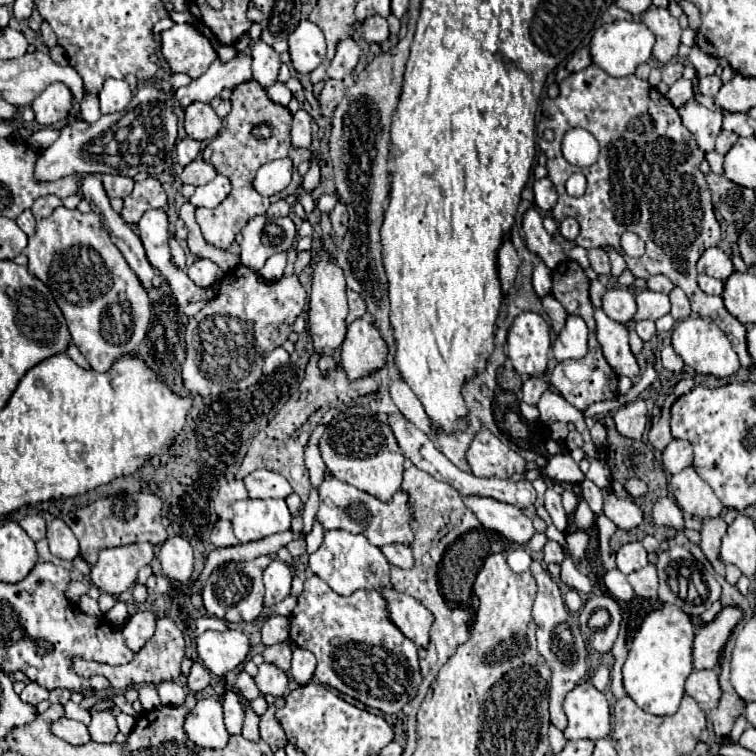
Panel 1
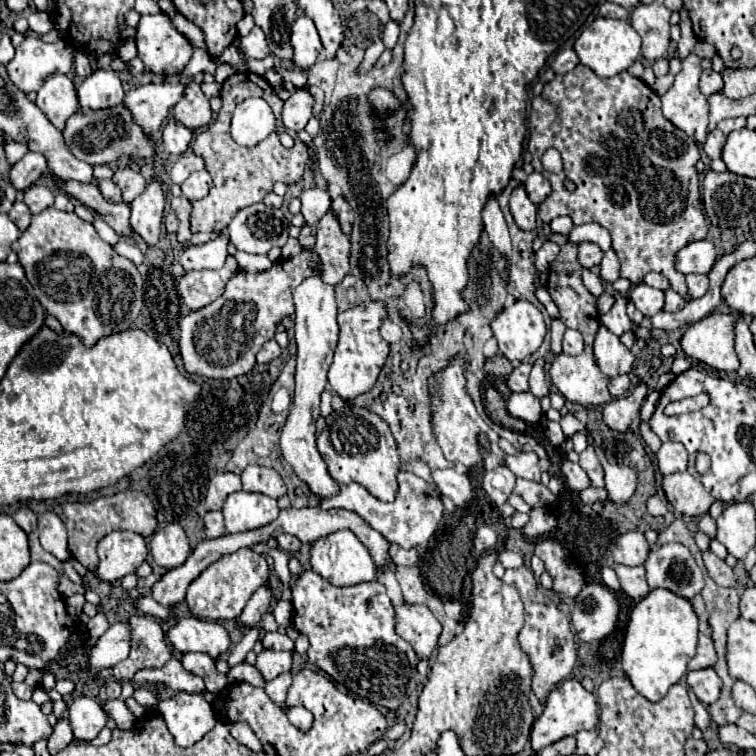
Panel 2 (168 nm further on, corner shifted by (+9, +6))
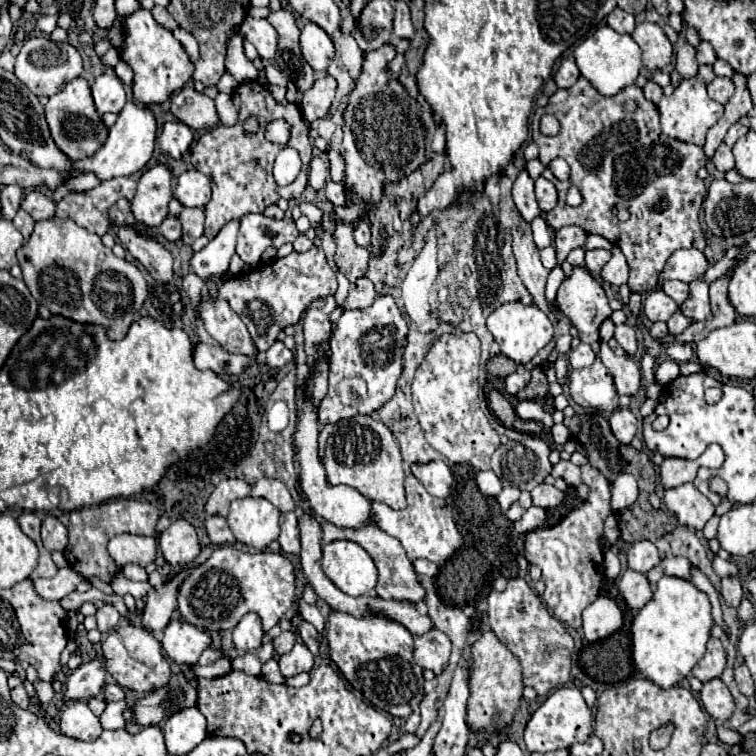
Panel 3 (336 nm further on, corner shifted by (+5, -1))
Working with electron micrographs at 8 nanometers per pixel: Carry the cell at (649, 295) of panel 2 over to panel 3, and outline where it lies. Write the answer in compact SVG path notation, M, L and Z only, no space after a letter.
M652 291L646 295L644 303L642 303L642 311L646 315L646 319L650 319L652 323L656 321L668 321L670 315L678 309L678 305L668 297L664 295L662 291Z

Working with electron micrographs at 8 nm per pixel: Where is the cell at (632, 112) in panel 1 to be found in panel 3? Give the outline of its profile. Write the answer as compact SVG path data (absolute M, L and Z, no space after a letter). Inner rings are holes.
M580 77L570 89L558 89L548 105L536 111L530 127L542 165L548 165L554 157L562 157L570 165L568 181L560 182L551 171L542 173L558 191L558 205L546 213L546 223L552 229L578 225L586 233L602 235L620 247L628 259L628 287L632 293L642 295L654 289L674 251L706 247L698 217L706 185L696 175L708 161L704 149L664 135L658 109L644 97L640 87L628 85L620 93L606 97L598 93L586 77ZM630 101L636 103L636 111L626 111L626 103ZM544 113L552 113L560 121L558 135L546 137L540 133L538 117ZM572 185L576 185L584 197L580 207L570 207L564 201Z

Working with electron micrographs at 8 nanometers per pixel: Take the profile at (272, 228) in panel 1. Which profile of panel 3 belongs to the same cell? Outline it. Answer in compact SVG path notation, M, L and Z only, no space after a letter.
M250 213L240 219L240 233L236 253L248 265L258 265L262 253L268 247L282 247L284 243L294 243L298 229L292 219L272 219L262 213Z

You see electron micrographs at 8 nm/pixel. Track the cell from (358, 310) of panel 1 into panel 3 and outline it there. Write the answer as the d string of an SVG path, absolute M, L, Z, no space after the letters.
M362 277L350 285L350 291L348 291L348 297L346 297L342 309L366 309L366 307L370 307L370 303L374 299L376 299L374 285L370 283L370 279Z

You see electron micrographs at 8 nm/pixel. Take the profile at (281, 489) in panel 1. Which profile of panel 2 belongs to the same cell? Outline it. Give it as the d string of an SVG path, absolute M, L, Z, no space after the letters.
M258 464L248 466L242 472L242 484L246 492L260 492L270 498L280 498L286 494L286 484L274 468L264 468Z

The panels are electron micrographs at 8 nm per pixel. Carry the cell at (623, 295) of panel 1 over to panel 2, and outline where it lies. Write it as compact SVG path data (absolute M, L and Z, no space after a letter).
M616 296L616 304L612 306L612 310L604 316L600 316L600 322L610 330L614 332L616 336L622 336L624 332L630 332L632 330L632 322L630 318L626 316L626 298L624 296Z

